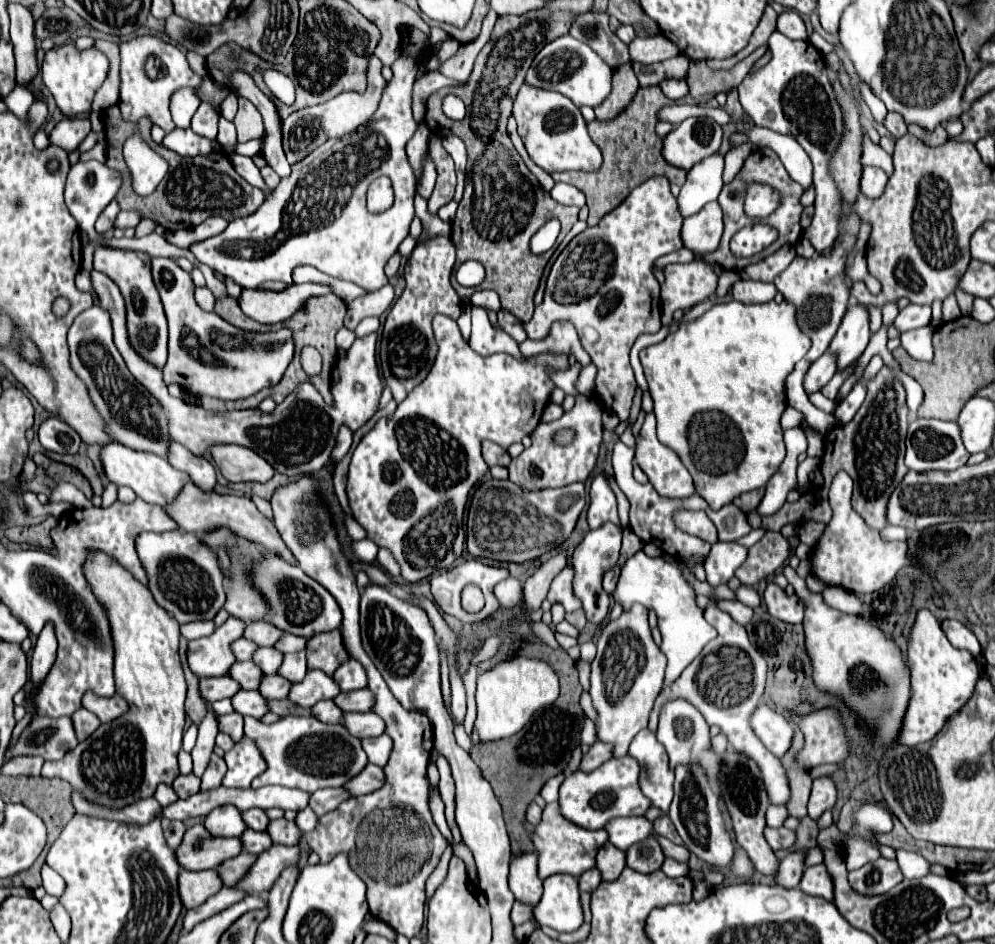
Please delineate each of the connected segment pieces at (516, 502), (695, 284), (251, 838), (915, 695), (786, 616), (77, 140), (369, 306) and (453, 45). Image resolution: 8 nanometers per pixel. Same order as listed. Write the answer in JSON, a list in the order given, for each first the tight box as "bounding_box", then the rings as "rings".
[{"bounding_box":[467,476,585,564],"rings":[[[485,476],[475,488],[467,508],[467,552],[475,558],[491,558],[497,562],[521,564],[525,560],[535,560],[547,550],[559,548],[569,538],[585,502],[585,486],[581,482],[527,492],[511,480],[493,480]]]},{"bounding_box":[661,258,717,322],"rings":[[[699,258],[689,264],[665,266],[665,282],[661,286],[661,322],[673,322],[675,310],[689,310],[697,302],[707,300],[717,288],[717,276]]]},{"bounding_box":[241,828,273,856],"rings":[[[247,828],[241,834],[241,844],[243,844],[243,852],[257,856],[259,852],[265,852],[265,848],[269,848],[269,844],[273,844],[273,842],[269,840],[267,832],[253,832]]]},{"bounding_box":[897,608,979,746],"rings":[[[925,608],[917,612],[911,634],[907,636],[907,664],[911,672],[911,698],[897,742],[915,746],[931,740],[943,728],[945,720],[969,700],[979,680],[979,664],[969,650],[955,648],[947,640],[939,620]]]},{"bounding_box":[763,582,804,624],"rings":[[[769,582],[763,592],[763,604],[771,616],[777,616],[789,624],[799,624],[804,619],[804,602],[796,594],[786,594],[773,582]]]},{"bounding_box":[49,118,91,152],"rings":[[[63,118],[49,134],[49,144],[59,146],[65,152],[73,152],[91,132],[91,122],[81,118]]]},{"bounding_box":[345,284,393,330],"rings":[[[387,284],[381,290],[373,294],[365,294],[355,298],[353,302],[347,304],[347,316],[345,316],[345,328],[355,330],[355,326],[365,318],[365,316],[381,316],[393,302],[393,286]]]},{"bounding_box":[437,38,461,62],"rings":[[[445,38],[443,42],[441,42],[441,46],[437,48],[437,54],[439,54],[439,60],[443,62],[443,60],[447,60],[447,58],[451,58],[455,52],[457,52],[457,48],[459,48],[461,44],[455,40],[455,38]]]}]

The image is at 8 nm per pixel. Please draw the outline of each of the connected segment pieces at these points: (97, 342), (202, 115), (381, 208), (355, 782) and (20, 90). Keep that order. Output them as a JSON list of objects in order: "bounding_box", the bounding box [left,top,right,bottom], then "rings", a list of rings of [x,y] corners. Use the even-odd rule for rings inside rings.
[{"bounding_box":[67,304,171,458],"rings":[[[93,304],[91,308],[83,310],[75,318],[73,326],[69,328],[67,344],[69,344],[71,368],[87,384],[93,404],[95,404],[97,412],[103,416],[105,432],[113,440],[117,440],[133,450],[153,452],[157,456],[167,458],[169,444],[171,444],[167,412],[159,404],[159,400],[155,396],[151,396],[149,390],[143,388],[133,378],[133,374],[127,370],[121,354],[117,352],[117,348],[113,344],[109,314],[99,304]]]},{"bounding_box":[191,104,217,140],"rings":[[[201,104],[191,120],[191,130],[197,132],[199,136],[205,136],[209,140],[215,140],[217,136],[217,114],[213,112],[213,108],[209,108],[209,104]]]},{"bounding_box":[367,176,393,212],"rings":[[[381,176],[371,182],[369,192],[367,192],[367,208],[369,212],[385,212],[393,206],[393,188],[391,180],[387,176]]]},{"bounding_box":[343,764,385,794],"rings":[[[367,764],[355,778],[351,778],[347,784],[343,784],[343,788],[349,792],[349,794],[369,794],[377,788],[381,788],[381,780],[385,776],[381,776],[381,768],[379,766],[373,766],[373,764]]]},{"bounding_box":[5,86,33,120],"rings":[[[17,86],[7,98],[5,98],[5,104],[7,104],[7,108],[17,116],[17,118],[21,118],[21,120],[29,120],[29,108],[31,108],[31,104],[33,104],[33,94],[31,92],[27,92],[23,86]]]}]

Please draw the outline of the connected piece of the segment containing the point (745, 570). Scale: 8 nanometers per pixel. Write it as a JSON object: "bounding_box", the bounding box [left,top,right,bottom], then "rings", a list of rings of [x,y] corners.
{"bounding_box":[735,530,791,586],"rings":[[[767,530],[765,536],[749,548],[747,560],[737,568],[735,576],[745,586],[755,586],[759,580],[771,578],[789,560],[791,546],[781,532]]]}

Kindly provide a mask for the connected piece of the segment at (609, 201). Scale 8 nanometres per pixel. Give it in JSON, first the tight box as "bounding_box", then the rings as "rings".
{"bounding_box":[551,86,685,226],"rings":[[[649,86],[649,88],[639,88],[629,106],[615,116],[613,120],[593,120],[587,122],[589,136],[593,142],[599,146],[603,152],[603,166],[597,172],[553,172],[551,178],[555,182],[567,182],[577,186],[585,196],[587,196],[587,208],[589,208],[589,218],[587,224],[595,226],[599,220],[609,214],[613,208],[617,208],[625,198],[627,192],[633,190],[635,186],[643,184],[651,176],[667,176],[671,182],[671,192],[673,196],[679,196],[681,186],[685,184],[685,174],[679,168],[673,168],[671,164],[665,164],[661,156],[661,144],[663,138],[655,136],[655,124],[657,124],[657,110],[663,106],[673,104],[675,100],[669,100],[659,86]]]}

